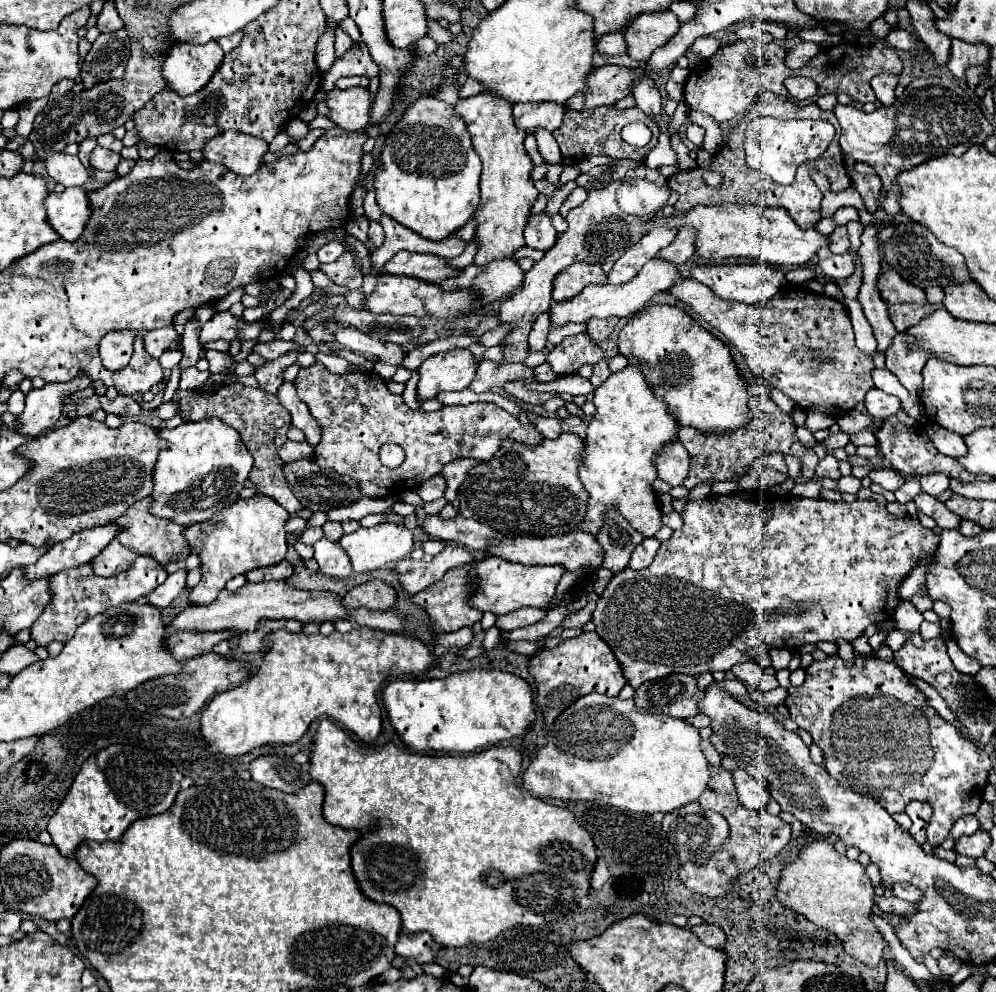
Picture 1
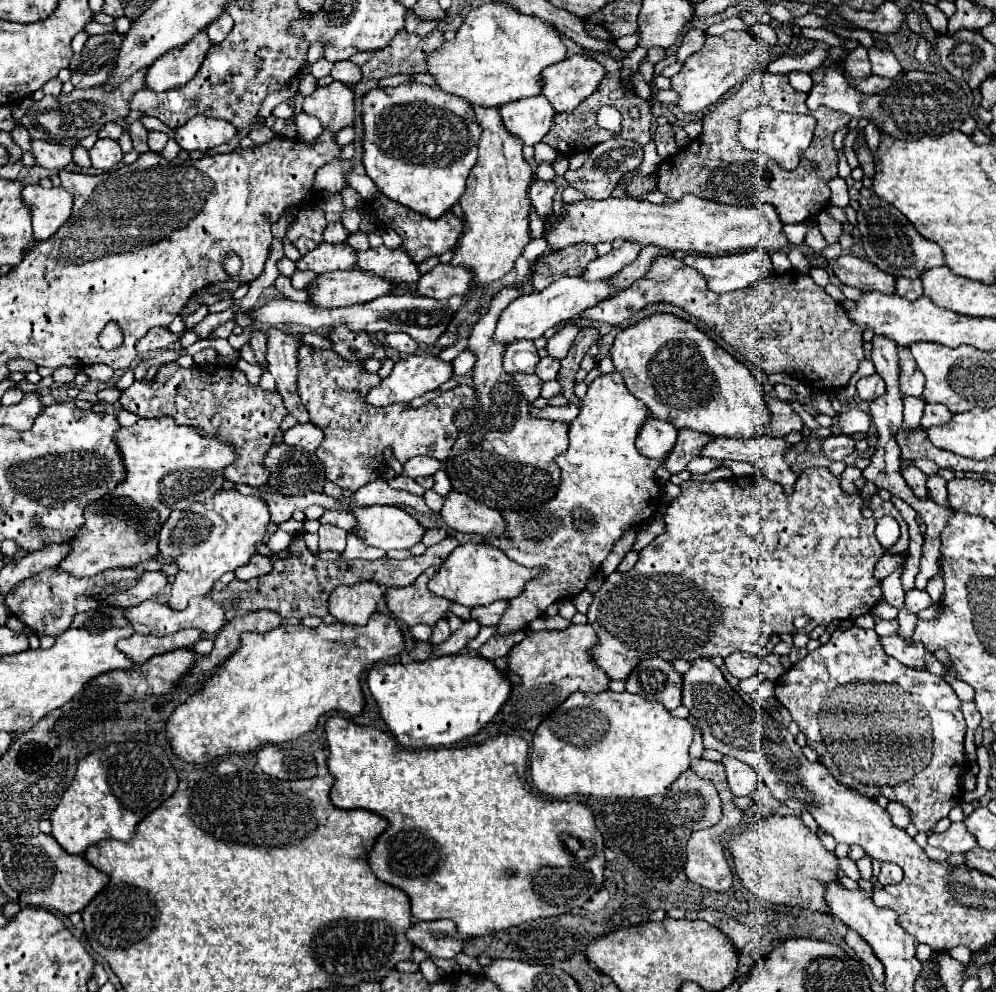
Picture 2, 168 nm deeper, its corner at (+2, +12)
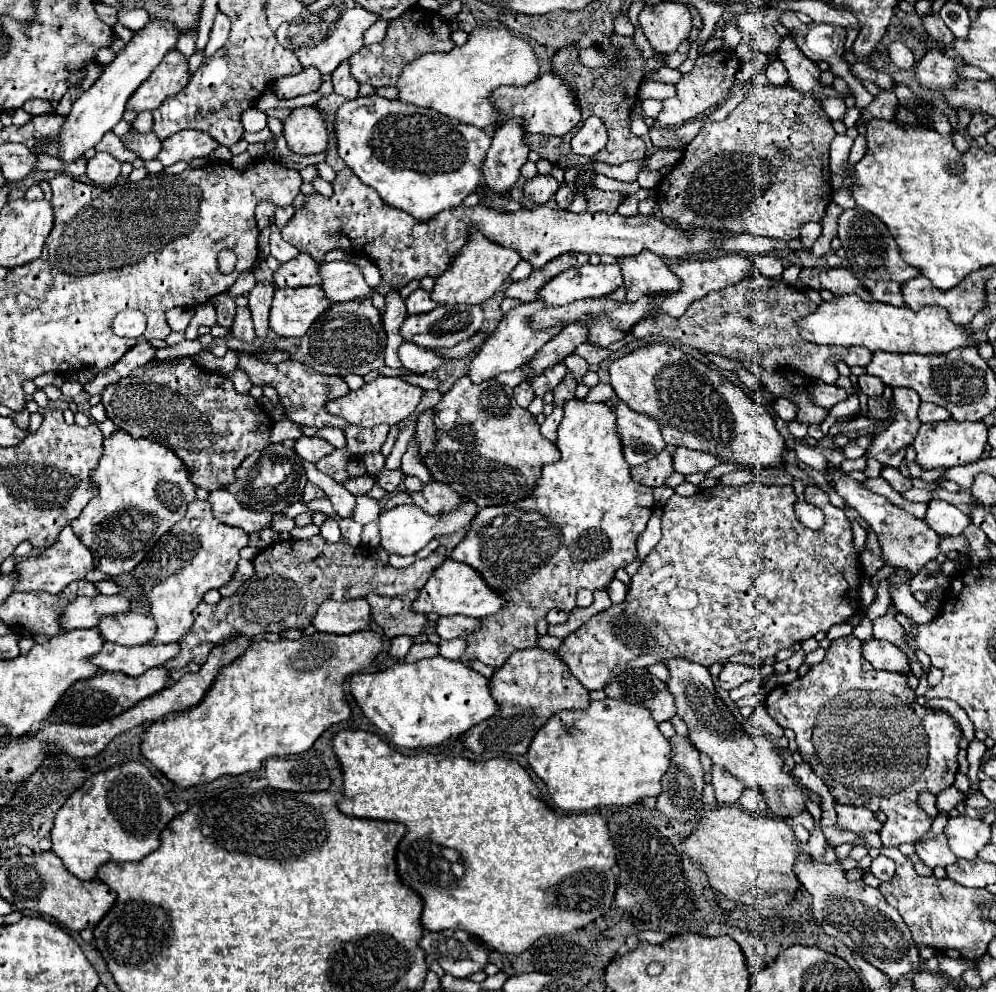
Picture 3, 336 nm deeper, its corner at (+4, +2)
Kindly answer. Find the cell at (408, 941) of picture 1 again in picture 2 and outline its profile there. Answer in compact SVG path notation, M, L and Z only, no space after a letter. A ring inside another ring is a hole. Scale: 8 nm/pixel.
M452 920L414 922L406 936L416 948L422 948L436 958L454 958L464 950L464 938Z

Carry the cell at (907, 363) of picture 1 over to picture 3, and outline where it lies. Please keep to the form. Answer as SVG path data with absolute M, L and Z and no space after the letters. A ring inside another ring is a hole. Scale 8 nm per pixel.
M904 387L894 388L893 396L892 422L884 432L880 432L872 440L870 454L882 466L898 468L902 464L902 458L904 458L904 448L914 442L916 432L920 428L918 409L921 399L917 392L912 392L912 390Z

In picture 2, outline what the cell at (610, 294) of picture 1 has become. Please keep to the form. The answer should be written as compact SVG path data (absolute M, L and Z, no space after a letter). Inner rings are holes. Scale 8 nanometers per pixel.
M564 276L558 282L548 284L542 292L532 292L526 296L516 298L510 302L504 312L500 314L500 320L496 324L494 340L500 344L512 344L516 340L536 340L540 338L548 328L558 326L564 320L570 320L578 314L582 314L586 308L592 308L598 304L602 298L608 298L610 294L610 282L608 280L598 280L598 282L586 282L578 276Z

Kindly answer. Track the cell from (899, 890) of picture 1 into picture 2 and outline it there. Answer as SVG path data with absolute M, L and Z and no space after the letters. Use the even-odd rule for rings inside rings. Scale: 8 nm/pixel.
M882 862L880 874L878 874L878 882L880 884L898 884L902 880L902 870L898 868L898 864L892 862Z

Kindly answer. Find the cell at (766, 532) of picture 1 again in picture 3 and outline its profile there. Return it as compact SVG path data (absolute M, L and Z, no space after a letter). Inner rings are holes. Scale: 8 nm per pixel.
M716 484L714 488L706 488L700 490L694 496L680 496L674 494L666 506L664 506L664 514L662 514L662 538L660 542L650 550L650 554L642 560L642 566L638 568L638 572L634 574L634 588L630 582L630 590L624 598L624 602L620 604L612 604L610 608L606 608L604 612L598 612L596 616L592 616L592 620L588 620L586 624L582 624L576 632L572 632L570 636L566 636L560 654L562 660L568 664L568 668L572 670L572 674L580 680L580 684L584 684L584 688L588 690L604 690L612 678L618 674L618 666L620 670L628 670L628 668L644 668L644 666L652 666L658 662L666 662L672 658L684 658L702 666L712 666L712 664L728 664L730 658L736 652L748 652L756 658L772 658L778 650L790 648L796 642L804 642L808 638L812 638L816 632L828 632L834 624L842 624L848 622L848 618L852 618L856 612L862 610L862 602L860 602L860 584L864 580L864 570L860 564L860 556L856 552L854 546L854 534L850 528L850 522L846 518L846 514L832 506L828 496L824 494L822 488L818 486L806 486L804 490L804 498L806 502L818 506L824 516L826 522L820 530L810 530L806 526L802 526L796 520L794 514L794 502L796 502L796 494L792 490L792 486L780 486L780 484L742 484L742 486L724 486L724 484Z

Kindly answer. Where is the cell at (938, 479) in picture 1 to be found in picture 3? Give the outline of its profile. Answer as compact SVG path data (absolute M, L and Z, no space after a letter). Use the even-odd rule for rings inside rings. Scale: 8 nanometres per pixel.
M930 500L924 522L939 535L958 536L970 524L970 518L944 500Z

